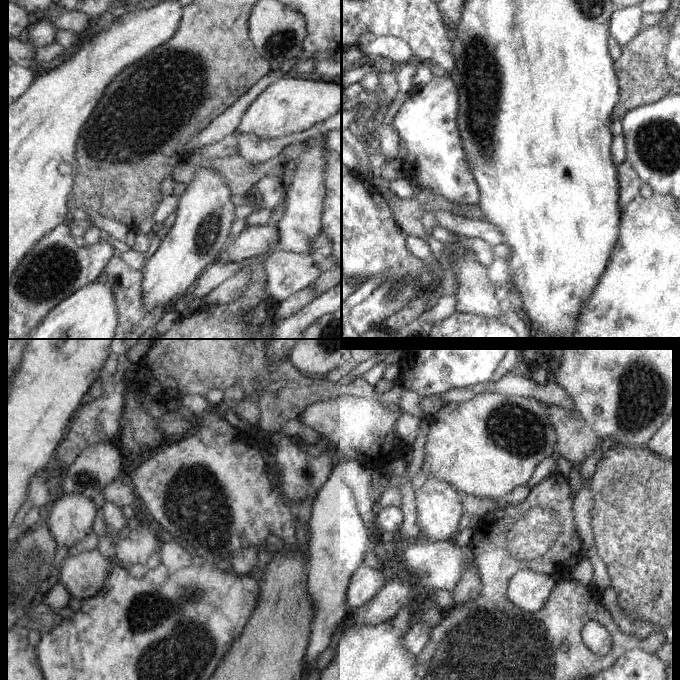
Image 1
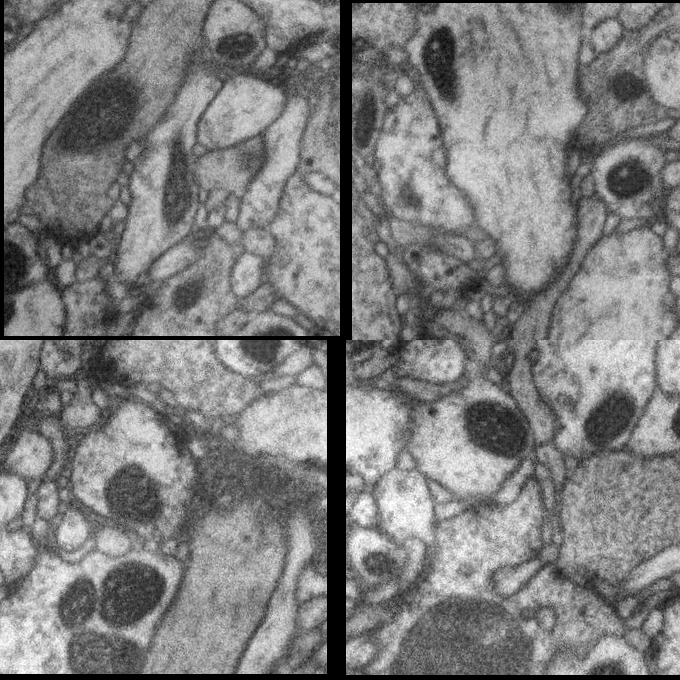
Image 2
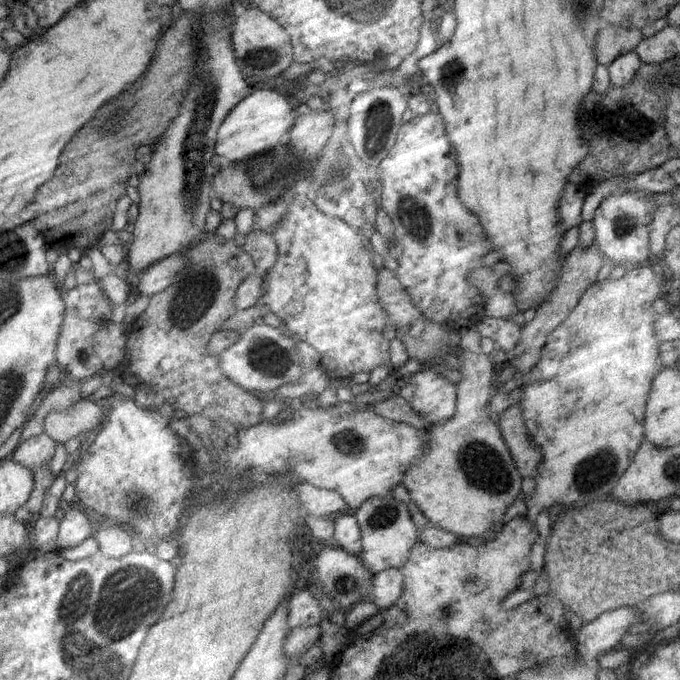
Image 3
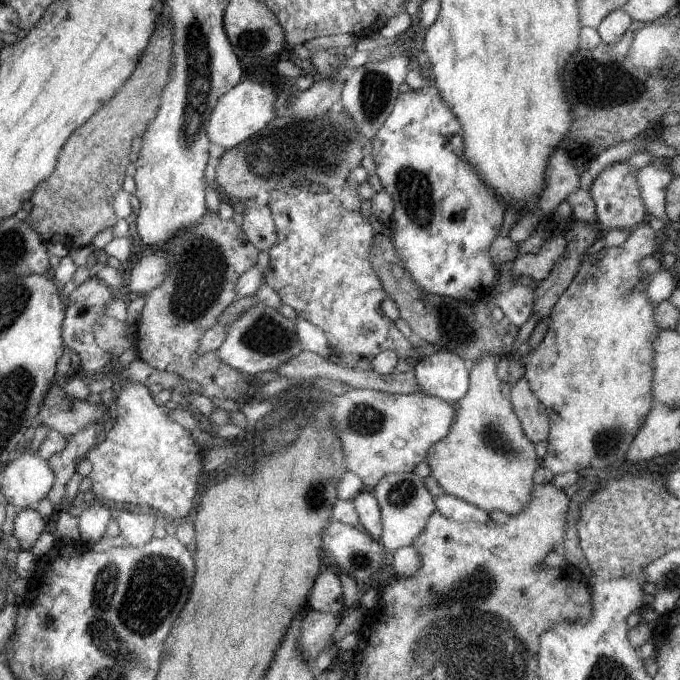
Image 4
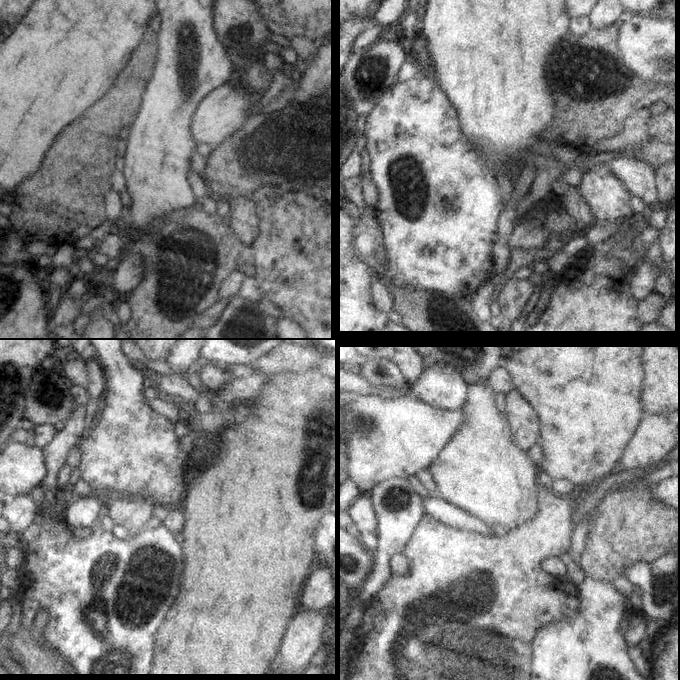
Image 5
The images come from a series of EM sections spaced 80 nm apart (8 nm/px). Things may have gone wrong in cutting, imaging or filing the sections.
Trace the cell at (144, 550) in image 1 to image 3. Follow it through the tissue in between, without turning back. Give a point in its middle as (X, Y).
(75, 528)

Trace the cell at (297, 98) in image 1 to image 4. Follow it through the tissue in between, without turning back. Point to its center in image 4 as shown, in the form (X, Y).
(249, 109)

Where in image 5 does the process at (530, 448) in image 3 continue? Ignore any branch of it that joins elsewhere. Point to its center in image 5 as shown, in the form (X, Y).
(526, 427)

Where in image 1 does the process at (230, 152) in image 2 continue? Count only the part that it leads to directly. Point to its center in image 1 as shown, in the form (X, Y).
(241, 176)

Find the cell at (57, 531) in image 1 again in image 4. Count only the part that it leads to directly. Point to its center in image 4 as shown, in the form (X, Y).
(27, 482)

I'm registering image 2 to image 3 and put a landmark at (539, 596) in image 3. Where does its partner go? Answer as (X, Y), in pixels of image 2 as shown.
(559, 556)

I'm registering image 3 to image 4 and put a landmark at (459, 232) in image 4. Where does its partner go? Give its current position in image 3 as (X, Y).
(454, 260)

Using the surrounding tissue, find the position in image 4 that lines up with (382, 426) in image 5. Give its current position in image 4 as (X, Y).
(384, 420)

